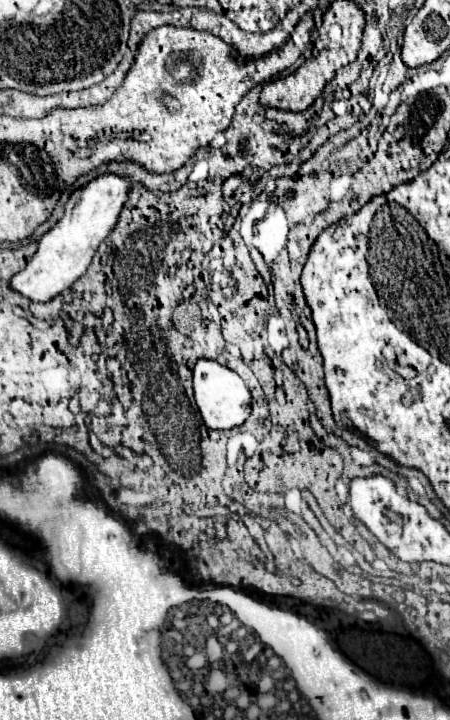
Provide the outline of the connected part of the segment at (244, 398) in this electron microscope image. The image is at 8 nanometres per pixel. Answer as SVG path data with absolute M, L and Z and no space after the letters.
M200 358L194 366L194 398L200 410L200 416L208 428L228 430L240 426L250 416L250 390L244 380L230 370L228 366L218 364L216 360Z

